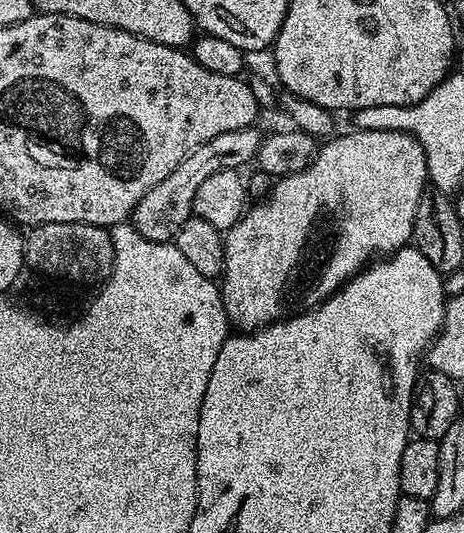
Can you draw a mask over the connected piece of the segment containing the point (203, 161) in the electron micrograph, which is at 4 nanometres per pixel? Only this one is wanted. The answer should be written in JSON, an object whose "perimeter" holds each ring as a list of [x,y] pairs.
{"perimeter":[[[257,126],[245,127],[212,137],[212,141],[200,145],[188,157],[184,157],[184,161],[180,161],[180,165],[176,165],[171,175],[160,181],[160,185],[148,189],[148,193],[144,193],[141,201],[134,206],[132,216],[134,228],[138,230],[140,237],[148,237],[148,241],[171,242],[180,225],[184,225],[184,221],[190,219],[196,189],[200,189],[206,178],[212,177],[212,173],[242,169],[245,163],[255,162],[264,138],[263,132],[260,133],[258,130]]]}

